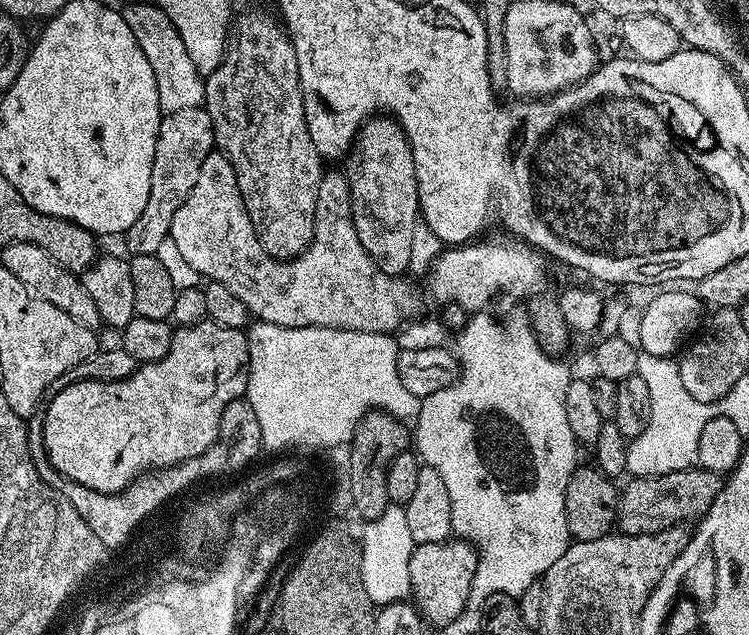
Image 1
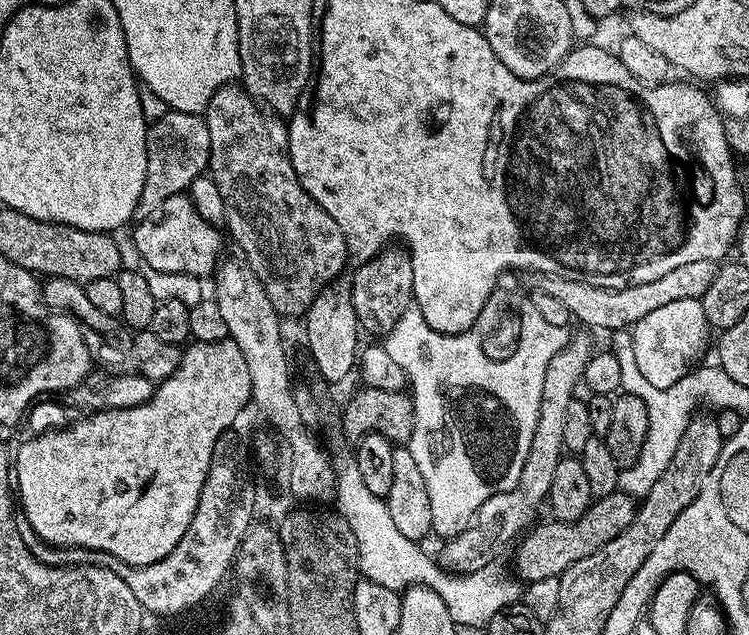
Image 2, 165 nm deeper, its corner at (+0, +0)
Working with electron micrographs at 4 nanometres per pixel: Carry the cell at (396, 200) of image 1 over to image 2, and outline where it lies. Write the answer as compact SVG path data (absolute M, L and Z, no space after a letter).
M389 246L374 258L363 261L357 268L360 269L351 273L353 278L354 311L357 315L357 322L365 333L366 331L373 332L377 338L383 337L390 330L394 330L394 322L398 322L398 318L402 318L402 314L406 314L406 310L413 307L414 266L412 260L403 247Z

